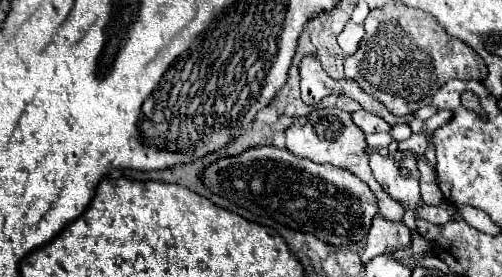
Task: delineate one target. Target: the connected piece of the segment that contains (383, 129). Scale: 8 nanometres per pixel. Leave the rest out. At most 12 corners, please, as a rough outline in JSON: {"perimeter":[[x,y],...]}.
{"perimeter":[[355,111],[353,121],[363,133],[387,133],[391,129],[381,117]]}

